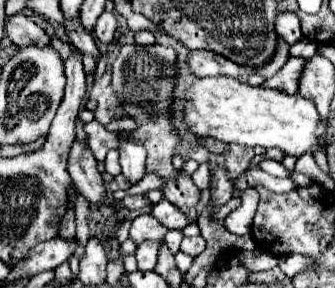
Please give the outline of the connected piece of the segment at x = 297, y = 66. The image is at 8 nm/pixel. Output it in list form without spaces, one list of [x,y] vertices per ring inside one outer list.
[[[290,57],[286,61],[286,65],[274,77],[270,77],[264,83],[264,87],[278,89],[278,91],[284,91],[284,93],[294,95],[298,91],[298,83],[300,83],[300,75],[302,75],[304,65],[306,65],[306,59],[304,57]]]

